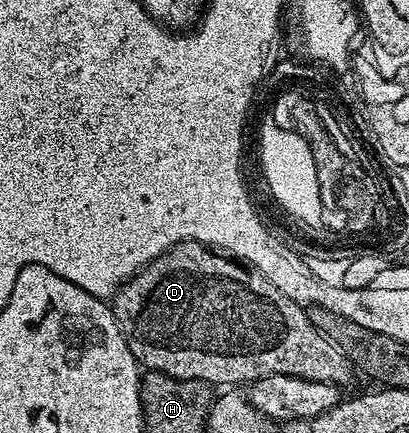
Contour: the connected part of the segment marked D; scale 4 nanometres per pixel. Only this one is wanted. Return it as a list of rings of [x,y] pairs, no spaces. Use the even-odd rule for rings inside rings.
[[[188,241],[179,243],[176,247],[170,247],[161,257],[154,259],[149,265],[142,267],[133,278],[128,279],[126,283],[120,286],[119,290],[113,296],[113,310],[115,320],[133,353],[133,357],[149,371],[160,371],[169,377],[178,379],[196,379],[208,385],[215,383],[227,383],[223,385],[250,385],[261,377],[270,375],[292,375],[301,377],[309,381],[325,381],[336,385],[344,385],[351,379],[353,368],[344,355],[327,340],[324,335],[309,321],[307,311],[300,304],[294,303],[277,285],[273,285],[259,271],[253,267],[244,265],[236,261],[226,253],[220,253],[212,248],[207,247],[204,243],[198,241]]]

